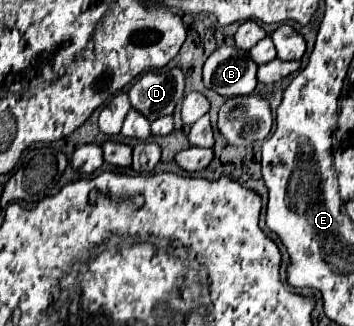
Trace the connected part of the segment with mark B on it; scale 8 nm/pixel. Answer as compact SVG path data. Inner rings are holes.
M217 47L203 65L203 83L223 97L249 95L257 85L257 65L237 47Z

